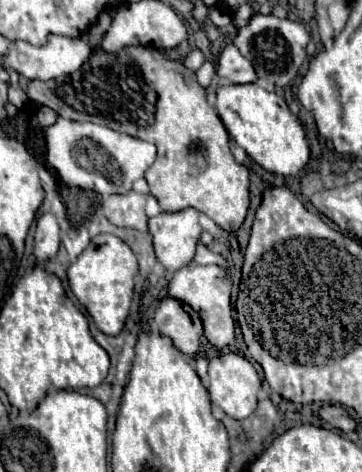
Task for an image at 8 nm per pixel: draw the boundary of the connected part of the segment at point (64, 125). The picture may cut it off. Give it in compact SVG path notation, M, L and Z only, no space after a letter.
M58 118L46 128L48 164L58 172L60 180L68 186L90 188L100 194L124 194L132 182L142 178L146 168L156 158L156 146L134 136L92 124Z

